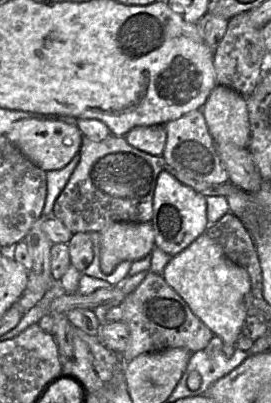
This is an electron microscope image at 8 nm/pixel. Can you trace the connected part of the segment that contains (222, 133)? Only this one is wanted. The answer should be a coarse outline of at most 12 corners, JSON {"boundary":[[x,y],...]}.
{"boundary":[[217,84],[202,112],[216,145],[248,147],[247,98]]}

